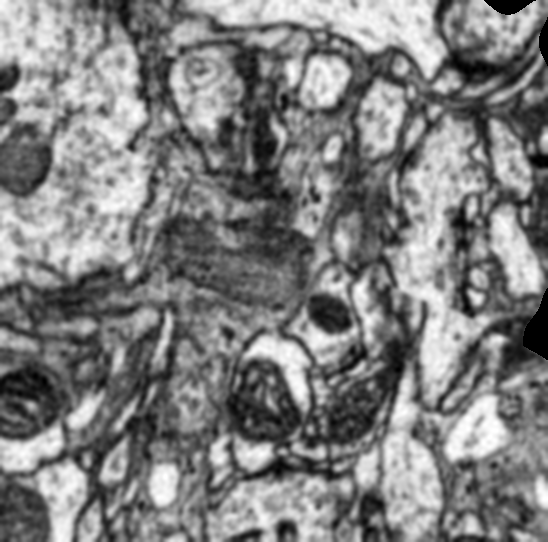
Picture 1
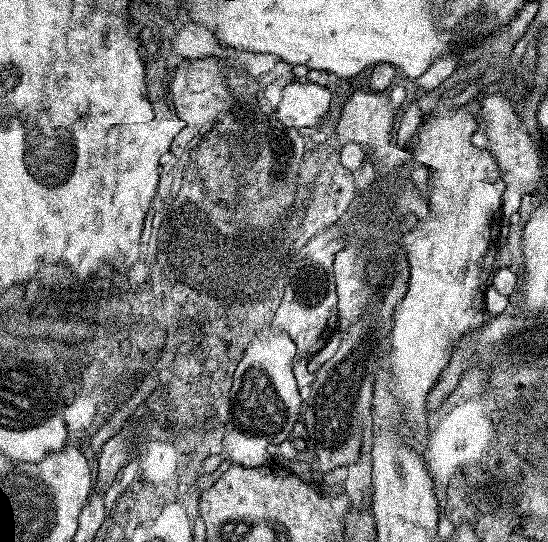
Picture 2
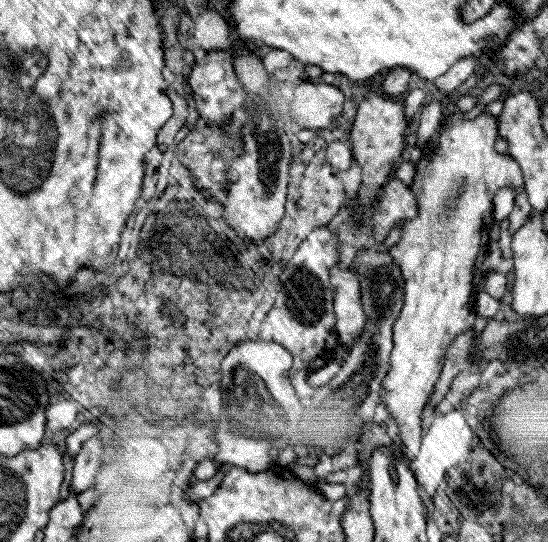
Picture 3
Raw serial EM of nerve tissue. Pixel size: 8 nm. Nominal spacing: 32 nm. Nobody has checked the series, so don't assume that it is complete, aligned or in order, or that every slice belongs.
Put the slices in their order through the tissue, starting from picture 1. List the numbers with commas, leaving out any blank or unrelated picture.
1, 2, 3

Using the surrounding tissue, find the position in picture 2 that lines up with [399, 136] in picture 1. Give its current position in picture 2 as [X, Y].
[391, 136]

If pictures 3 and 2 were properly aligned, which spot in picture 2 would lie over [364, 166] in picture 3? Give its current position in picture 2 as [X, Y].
[377, 166]

